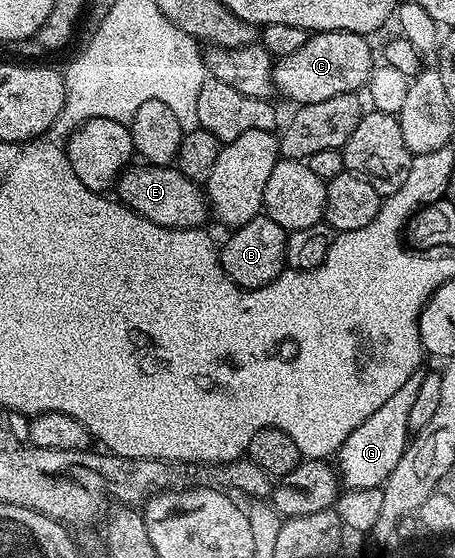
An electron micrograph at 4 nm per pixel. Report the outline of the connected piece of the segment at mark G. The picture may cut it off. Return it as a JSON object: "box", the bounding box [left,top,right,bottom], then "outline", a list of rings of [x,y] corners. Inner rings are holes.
{"box":[336,371,426,489],"outline":[[[422,371],[408,375],[407,381],[378,410],[372,411],[348,439],[344,439],[336,454],[336,472],[346,489],[377,489],[386,484],[388,475],[392,475],[396,463],[400,463],[400,455],[404,455],[412,440],[408,415],[425,378],[426,373]]]}

